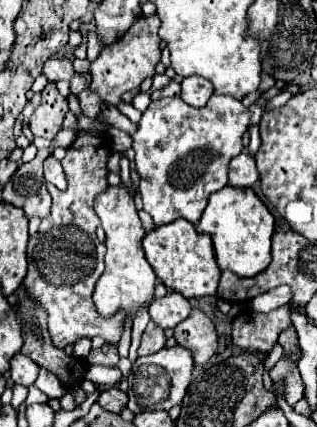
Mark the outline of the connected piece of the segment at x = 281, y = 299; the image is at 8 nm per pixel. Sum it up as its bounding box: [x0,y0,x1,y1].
[252,285,292,313]

